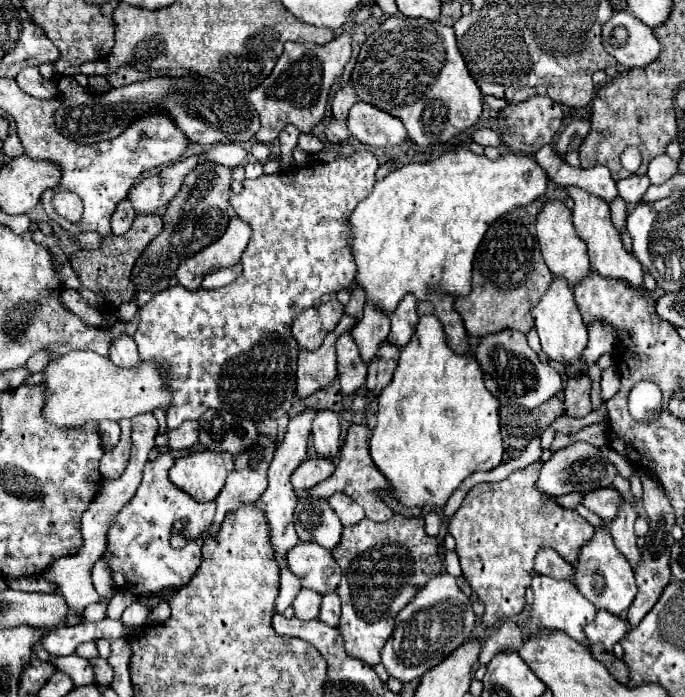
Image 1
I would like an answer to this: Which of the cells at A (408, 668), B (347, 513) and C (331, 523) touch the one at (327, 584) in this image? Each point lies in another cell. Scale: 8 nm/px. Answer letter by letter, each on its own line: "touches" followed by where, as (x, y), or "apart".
A: apart
B: apart
C: touches (317, 543)

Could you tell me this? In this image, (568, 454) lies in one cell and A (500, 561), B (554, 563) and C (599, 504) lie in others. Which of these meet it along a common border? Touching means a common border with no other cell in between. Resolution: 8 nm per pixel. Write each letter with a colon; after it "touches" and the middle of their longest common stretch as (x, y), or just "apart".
A: touches (538, 488)
B: apart
C: touches (597, 488)

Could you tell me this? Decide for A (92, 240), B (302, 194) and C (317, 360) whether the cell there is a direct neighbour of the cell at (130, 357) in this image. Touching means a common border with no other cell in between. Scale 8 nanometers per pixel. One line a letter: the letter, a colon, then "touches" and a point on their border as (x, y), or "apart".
A: apart
B: touches (136, 347)
C: apart

